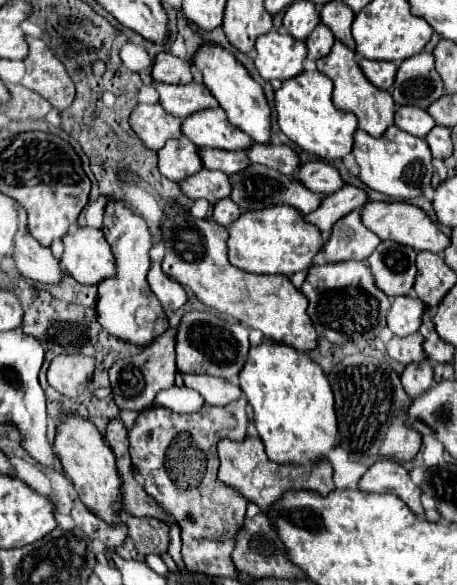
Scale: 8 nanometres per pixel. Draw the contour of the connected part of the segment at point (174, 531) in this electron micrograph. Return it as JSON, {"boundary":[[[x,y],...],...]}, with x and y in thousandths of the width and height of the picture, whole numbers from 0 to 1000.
{"boundary":[[[363,894],[368,897],[368,908],[372,908],[372,935],[368,935],[368,945],[376,949],[376,956],[385,959],[385,966],[394,969],[394,973],[403,973],[403,962],[398,962],[398,949],[394,949],[394,904],[389,904],[389,897],[381,897],[381,894]]]}

